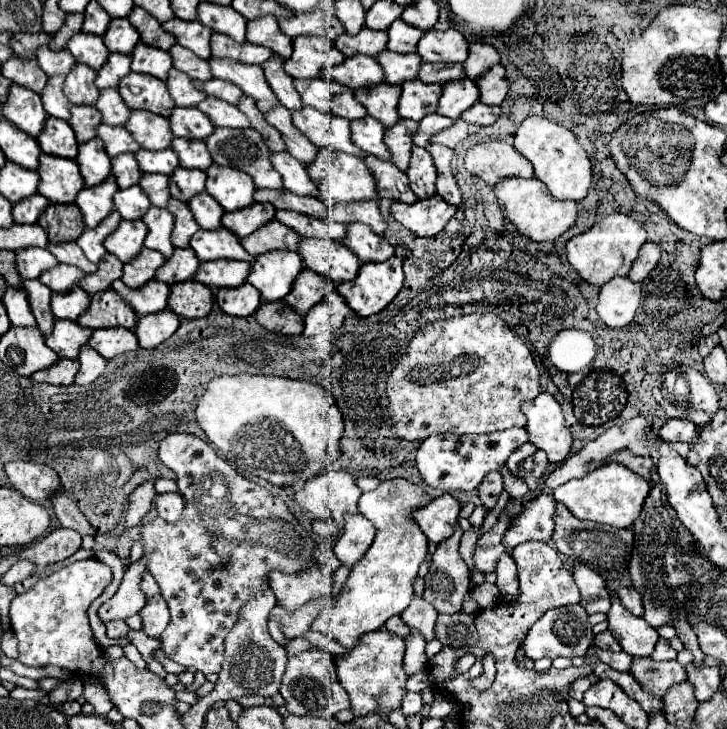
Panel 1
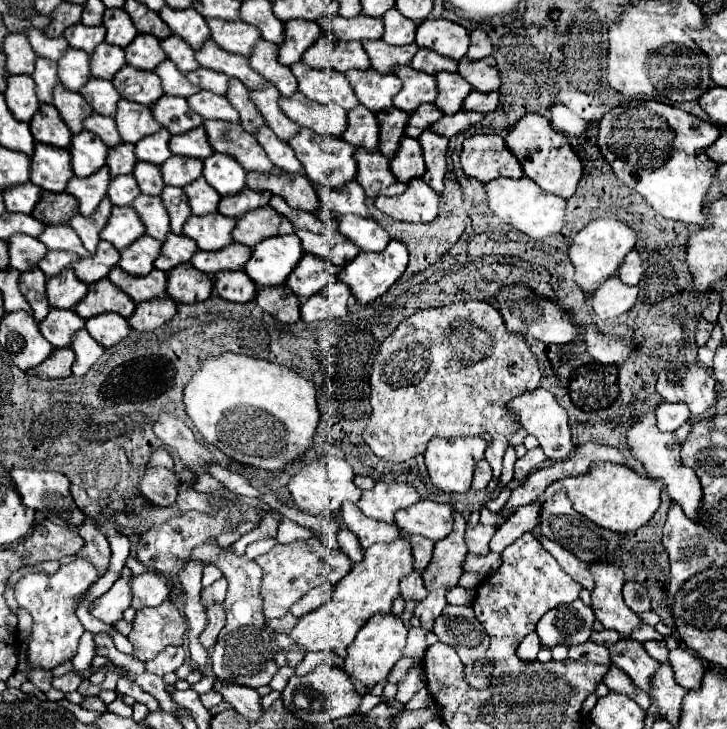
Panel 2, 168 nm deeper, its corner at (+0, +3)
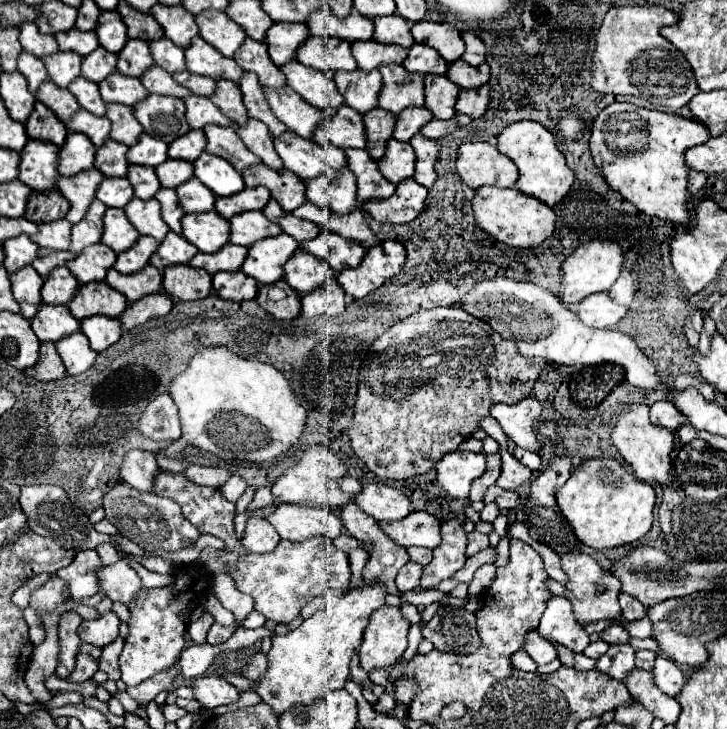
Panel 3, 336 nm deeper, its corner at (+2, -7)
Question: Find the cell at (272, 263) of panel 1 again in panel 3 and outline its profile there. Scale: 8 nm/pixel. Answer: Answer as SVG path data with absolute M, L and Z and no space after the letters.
M288 234L264 238L262 242L256 242L252 248L248 248L248 256L242 264L242 270L248 276L256 278L256 282L262 286L274 284L284 276L282 266L296 252L296 248L298 242Z

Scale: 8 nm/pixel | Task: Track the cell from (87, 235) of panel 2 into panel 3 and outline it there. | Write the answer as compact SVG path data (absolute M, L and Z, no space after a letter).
M94 200L92 206L88 208L86 216L78 224L72 226L72 236L70 236L72 238L72 246L70 246L70 252L80 254L84 246L100 242L104 212L106 212L106 206L100 200Z

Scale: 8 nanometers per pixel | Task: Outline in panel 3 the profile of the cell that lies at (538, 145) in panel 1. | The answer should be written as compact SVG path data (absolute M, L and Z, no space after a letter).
M520 120L502 130L496 144L498 152L508 156L518 166L516 188L528 196L536 196L548 206L556 206L570 190L574 182L574 172L566 166L562 152L556 148L554 136L534 120Z

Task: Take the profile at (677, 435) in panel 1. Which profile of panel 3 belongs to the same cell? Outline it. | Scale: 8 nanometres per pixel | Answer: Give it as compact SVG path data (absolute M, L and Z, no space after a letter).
M660 400L660 402L654 402L654 404L650 406L650 420L652 420L652 424L656 424L656 426L668 428L670 432L676 432L676 430L686 422L684 414L680 414L680 412L674 408L674 404L668 402L668 400Z

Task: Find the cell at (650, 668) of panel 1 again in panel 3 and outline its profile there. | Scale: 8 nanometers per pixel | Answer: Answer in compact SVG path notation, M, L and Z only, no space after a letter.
M612 644L596 662L596 668L616 680L624 680L624 676L634 670L634 652L636 650L630 644Z

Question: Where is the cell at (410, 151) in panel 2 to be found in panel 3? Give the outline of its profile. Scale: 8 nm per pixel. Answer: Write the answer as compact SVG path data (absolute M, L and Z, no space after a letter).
M390 138L384 158L380 158L378 162L378 168L384 174L384 178L388 178L388 182L398 184L406 178L412 178L414 166L416 166L416 154L412 146L408 142L398 142Z

